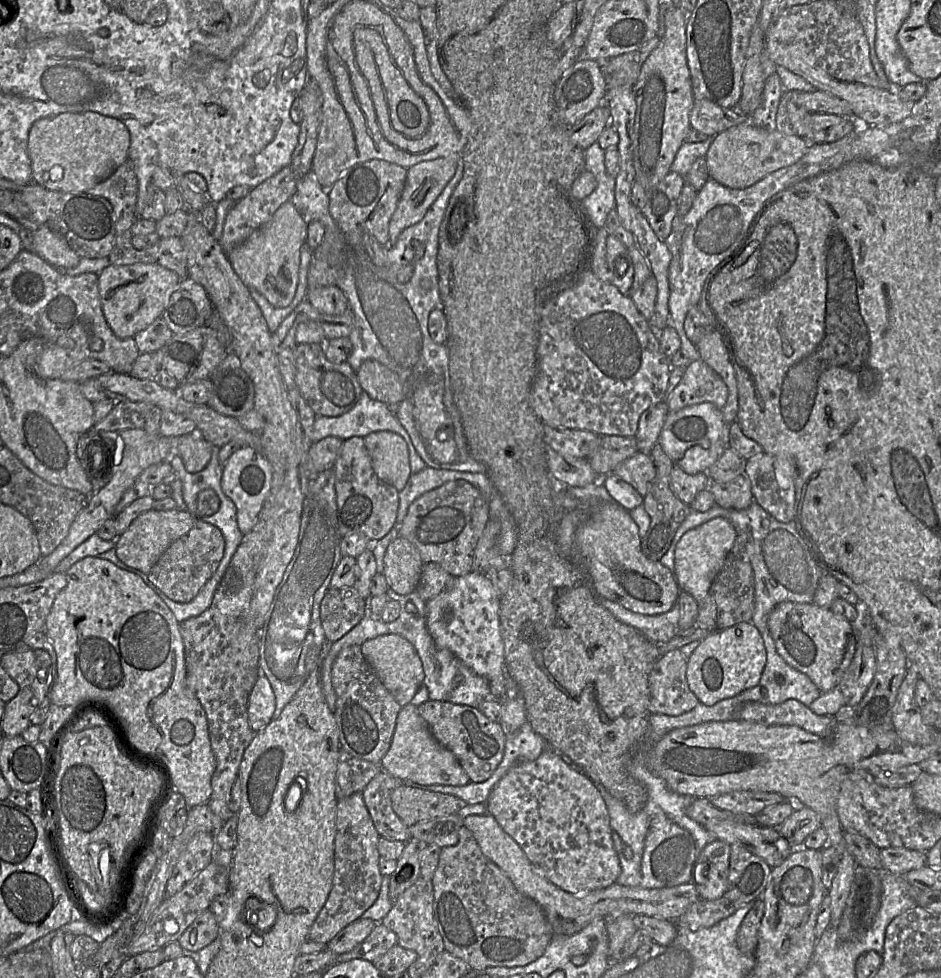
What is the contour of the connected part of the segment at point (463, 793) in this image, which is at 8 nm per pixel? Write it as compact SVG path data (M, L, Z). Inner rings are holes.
M497 774L488 780L480 783L468 783L465 786L444 786L444 785L419 785L414 782L405 781L404 785L421 789L424 791L442 793L455 796L466 804L485 804L490 792L493 788L488 788L493 782L502 777L497 777Z

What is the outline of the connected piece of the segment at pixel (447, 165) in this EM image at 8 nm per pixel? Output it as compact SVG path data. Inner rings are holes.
M459 156L437 158L418 163L407 169L405 188L389 224L389 246L396 243L404 229L418 223L425 216L431 205L455 175L458 159Z

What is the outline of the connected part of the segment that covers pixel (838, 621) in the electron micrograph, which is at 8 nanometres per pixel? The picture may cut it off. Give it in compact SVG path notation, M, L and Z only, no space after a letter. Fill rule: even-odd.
M787 601L778 604L771 612L768 627L781 657L809 676L822 693L838 686L857 648L856 632L851 622L835 614L831 608Z

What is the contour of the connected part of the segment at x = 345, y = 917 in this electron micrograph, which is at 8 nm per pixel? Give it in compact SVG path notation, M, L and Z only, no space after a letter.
M354 793L346 798L338 800L336 813L336 836L335 836L335 869L333 886L328 899L313 923L308 940L328 944L340 931L357 921L375 903L380 894L383 875L380 872L378 851L378 834L369 811L365 805L361 793Z

